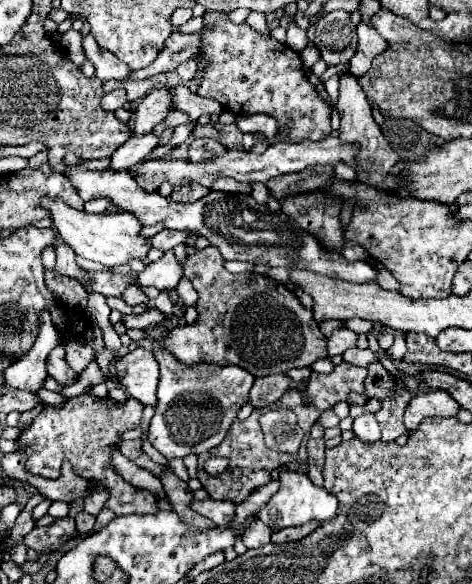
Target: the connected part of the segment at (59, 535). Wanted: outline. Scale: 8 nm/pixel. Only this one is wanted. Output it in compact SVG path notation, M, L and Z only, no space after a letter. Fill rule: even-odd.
M60 518L56 520L52 526L48 528L34 528L32 532L28 532L24 536L24 544L36 552L56 552L60 550L70 538L74 538L76 532L76 524L74 518Z

